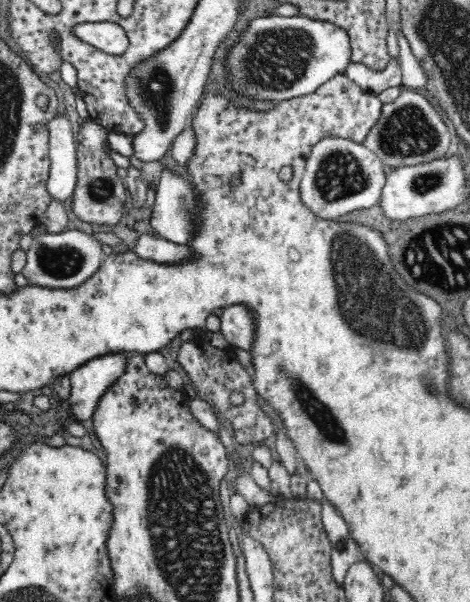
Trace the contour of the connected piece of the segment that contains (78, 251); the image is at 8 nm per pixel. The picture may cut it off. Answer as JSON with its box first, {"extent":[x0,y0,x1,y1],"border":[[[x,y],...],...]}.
{"extent":[21,229,105,289],"border":[[[77,229],[41,234],[32,239],[32,244],[26,251],[27,261],[21,274],[29,280],[29,284],[43,288],[71,289],[79,287],[97,273],[105,257],[101,244],[95,240],[93,234],[87,234]]]}

